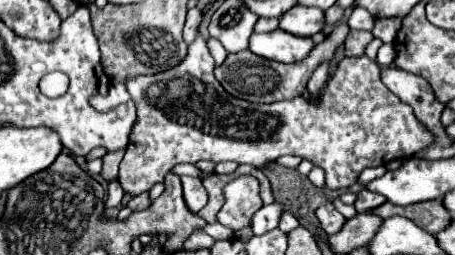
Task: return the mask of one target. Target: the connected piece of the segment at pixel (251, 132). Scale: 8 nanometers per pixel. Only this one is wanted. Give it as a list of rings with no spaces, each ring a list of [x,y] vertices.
[[[198,35],[180,65],[156,75],[140,75],[126,81],[126,89],[138,109],[138,119],[132,129],[130,145],[120,163],[118,175],[118,181],[126,195],[140,195],[144,191],[150,191],[156,183],[162,183],[168,171],[178,163],[236,161],[264,167],[282,155],[300,155],[302,159],[312,161],[316,167],[322,167],[326,173],[328,189],[350,189],[358,183],[358,177],[366,167],[384,165],[384,155],[386,163],[392,159],[406,159],[432,141],[432,135],[418,123],[412,109],[402,103],[392,91],[388,91],[380,81],[380,67],[368,55],[344,57],[338,63],[334,75],[320,91],[318,107],[310,105],[304,97],[270,105],[256,105],[236,99],[224,91],[212,71],[214,59],[206,47],[206,41],[202,39],[202,35]]]

